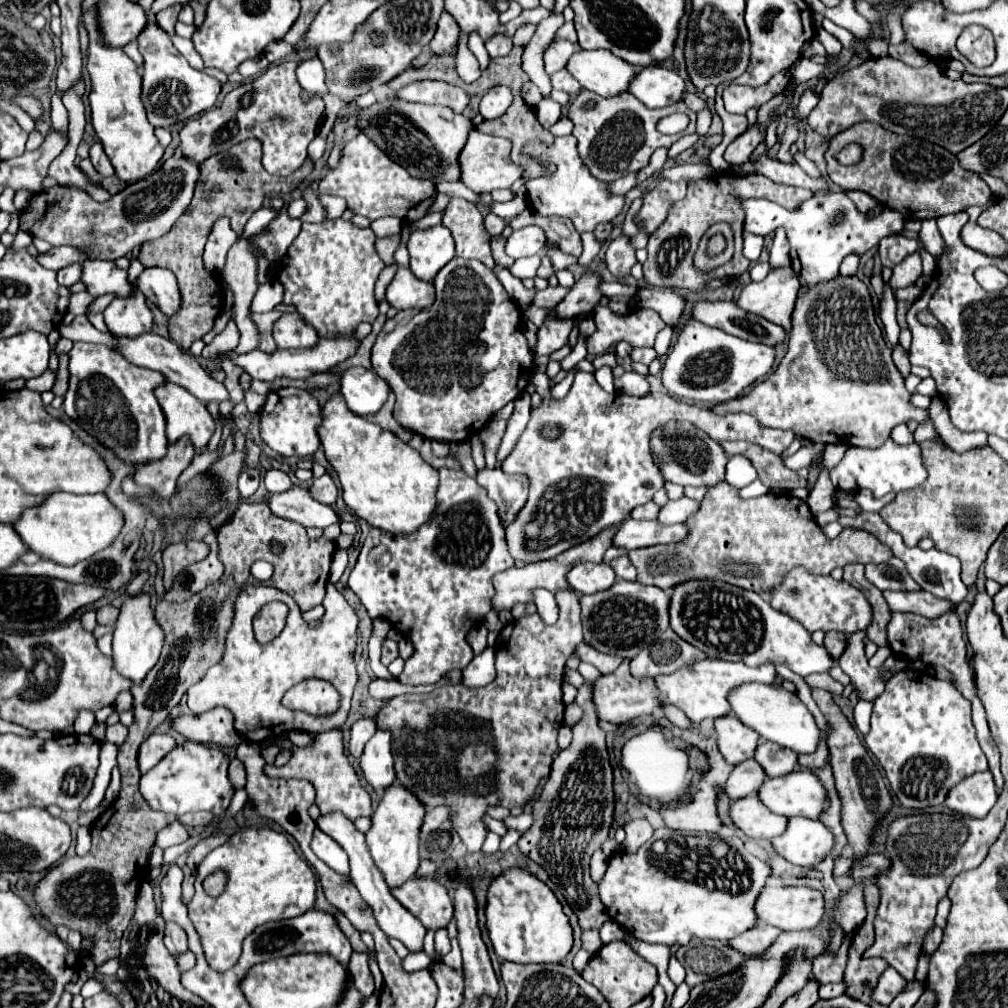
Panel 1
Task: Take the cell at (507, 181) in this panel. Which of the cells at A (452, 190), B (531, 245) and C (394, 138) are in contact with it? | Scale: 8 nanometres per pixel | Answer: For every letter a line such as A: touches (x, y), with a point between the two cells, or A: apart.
A: touches (469, 188)
B: apart
C: touches (461, 153)

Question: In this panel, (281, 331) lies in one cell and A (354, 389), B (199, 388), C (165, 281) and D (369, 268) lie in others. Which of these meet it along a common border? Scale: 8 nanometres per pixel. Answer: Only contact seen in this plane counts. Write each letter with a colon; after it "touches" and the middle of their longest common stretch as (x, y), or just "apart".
A: apart
B: apart
C: apart
D: touches (308, 323)

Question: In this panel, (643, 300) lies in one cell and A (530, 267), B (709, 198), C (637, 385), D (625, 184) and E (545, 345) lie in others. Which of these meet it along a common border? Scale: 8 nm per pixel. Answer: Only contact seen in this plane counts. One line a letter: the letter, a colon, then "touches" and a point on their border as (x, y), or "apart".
A: apart
B: touches (667, 287)
C: apart
D: apart
E: apart

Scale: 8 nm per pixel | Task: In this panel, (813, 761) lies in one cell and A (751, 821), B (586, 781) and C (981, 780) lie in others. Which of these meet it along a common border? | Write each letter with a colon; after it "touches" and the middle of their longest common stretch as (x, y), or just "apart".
A: apart
B: apart
C: apart

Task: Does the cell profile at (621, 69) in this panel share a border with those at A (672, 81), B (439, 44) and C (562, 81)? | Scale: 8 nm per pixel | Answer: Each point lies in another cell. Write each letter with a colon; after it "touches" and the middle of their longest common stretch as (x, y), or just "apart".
A: touches (631, 79)
B: apart
C: touches (573, 77)

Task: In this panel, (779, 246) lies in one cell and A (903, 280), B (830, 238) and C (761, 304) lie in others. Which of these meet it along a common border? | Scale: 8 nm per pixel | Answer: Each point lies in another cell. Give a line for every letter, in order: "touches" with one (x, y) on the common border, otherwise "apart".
A: apart
B: touches (788, 243)
C: touches (780, 266)

